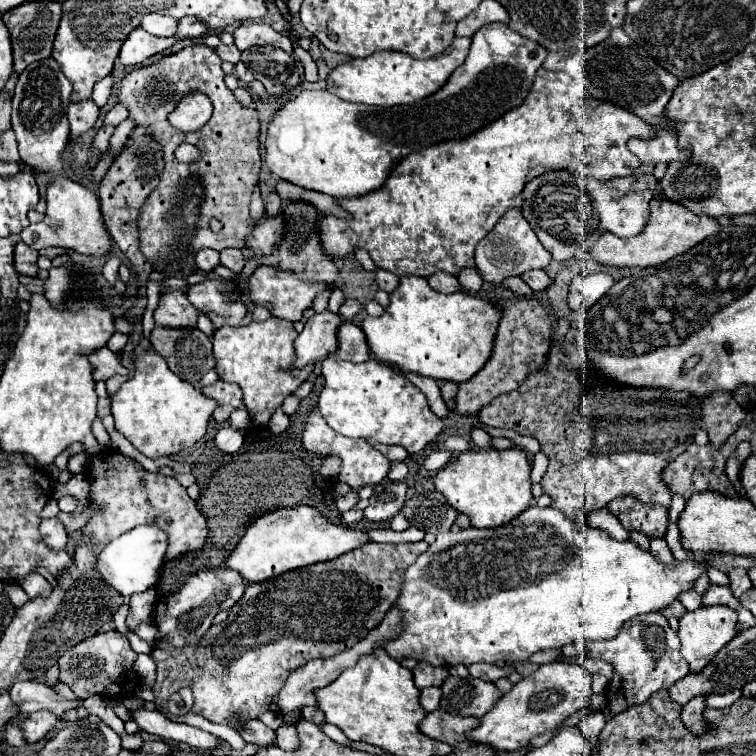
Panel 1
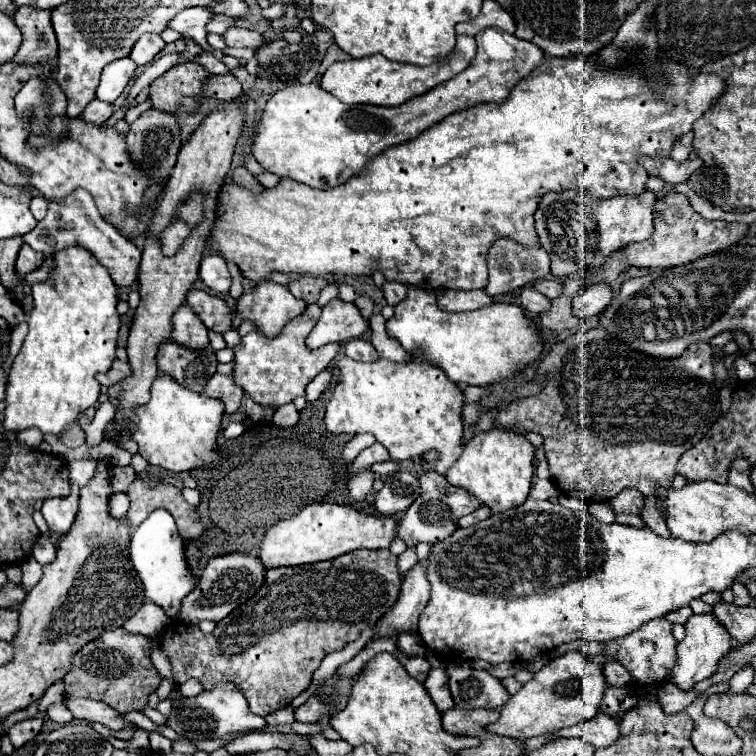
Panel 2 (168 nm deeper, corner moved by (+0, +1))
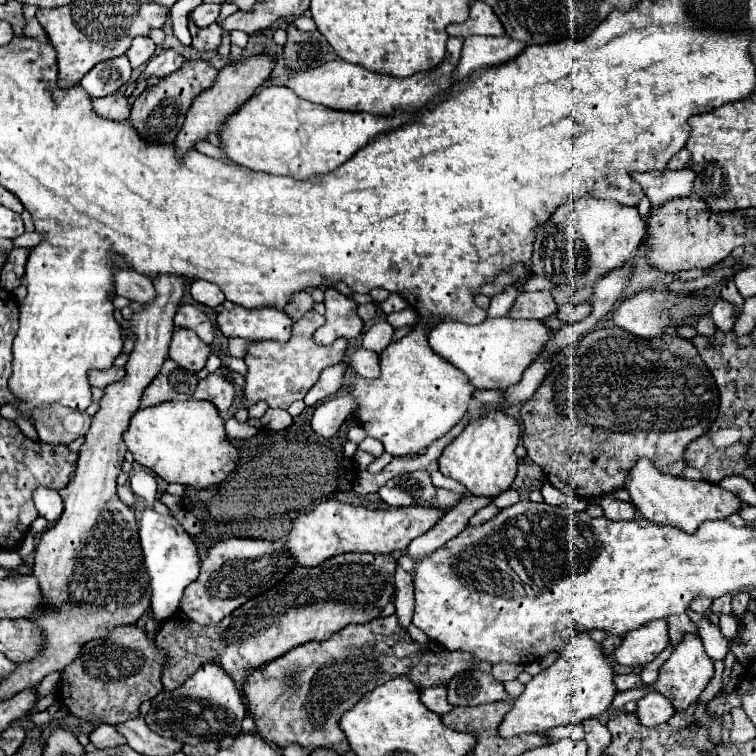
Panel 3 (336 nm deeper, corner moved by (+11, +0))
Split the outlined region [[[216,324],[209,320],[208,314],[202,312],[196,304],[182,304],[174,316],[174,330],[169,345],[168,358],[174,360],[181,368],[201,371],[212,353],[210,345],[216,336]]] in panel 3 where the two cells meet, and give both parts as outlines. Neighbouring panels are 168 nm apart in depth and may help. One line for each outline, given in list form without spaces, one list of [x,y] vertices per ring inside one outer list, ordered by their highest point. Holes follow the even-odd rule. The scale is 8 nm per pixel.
[[[182,304],[174,316],[174,326],[190,328],[205,344],[211,345],[216,336],[216,324],[209,320],[208,314],[202,312],[196,304]]]
[[[174,326],[168,358],[178,366],[190,371],[201,371],[211,353],[210,345],[201,341],[194,330]]]

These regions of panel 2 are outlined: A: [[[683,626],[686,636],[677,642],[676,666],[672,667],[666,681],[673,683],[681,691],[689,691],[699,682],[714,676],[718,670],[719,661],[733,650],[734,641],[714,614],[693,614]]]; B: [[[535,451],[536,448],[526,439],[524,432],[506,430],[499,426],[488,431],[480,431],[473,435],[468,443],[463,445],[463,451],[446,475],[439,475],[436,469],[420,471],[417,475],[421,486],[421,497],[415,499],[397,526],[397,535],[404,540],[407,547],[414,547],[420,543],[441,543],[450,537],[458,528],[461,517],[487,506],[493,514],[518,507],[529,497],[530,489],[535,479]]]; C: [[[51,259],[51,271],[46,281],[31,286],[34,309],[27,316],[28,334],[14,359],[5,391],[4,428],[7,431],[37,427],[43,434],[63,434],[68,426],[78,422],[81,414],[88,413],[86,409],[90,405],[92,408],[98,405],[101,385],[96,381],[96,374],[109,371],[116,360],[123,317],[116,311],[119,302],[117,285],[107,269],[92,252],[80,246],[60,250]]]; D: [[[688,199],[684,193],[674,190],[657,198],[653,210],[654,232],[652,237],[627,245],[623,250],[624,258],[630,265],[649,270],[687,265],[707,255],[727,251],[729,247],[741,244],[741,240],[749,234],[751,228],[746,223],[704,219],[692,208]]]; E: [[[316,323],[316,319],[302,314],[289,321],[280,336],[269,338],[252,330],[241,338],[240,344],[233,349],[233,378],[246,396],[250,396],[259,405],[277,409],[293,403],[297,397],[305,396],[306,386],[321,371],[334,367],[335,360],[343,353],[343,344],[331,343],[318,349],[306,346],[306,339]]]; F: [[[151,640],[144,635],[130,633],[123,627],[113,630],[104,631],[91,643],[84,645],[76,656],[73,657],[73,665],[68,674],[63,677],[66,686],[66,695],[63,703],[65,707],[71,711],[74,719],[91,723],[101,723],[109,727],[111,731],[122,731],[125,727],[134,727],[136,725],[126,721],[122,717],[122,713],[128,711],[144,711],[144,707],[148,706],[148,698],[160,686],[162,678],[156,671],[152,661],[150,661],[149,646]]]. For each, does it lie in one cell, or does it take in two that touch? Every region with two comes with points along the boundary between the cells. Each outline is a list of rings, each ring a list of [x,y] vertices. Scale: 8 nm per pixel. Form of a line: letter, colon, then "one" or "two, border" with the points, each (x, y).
A: one
B: two, border (445, 476), (453, 485), (463, 487), (473, 494), (483, 505)
C: one
D: one
E: one
F: two, border (65, 698), (94, 698), (112, 706), (121, 714)

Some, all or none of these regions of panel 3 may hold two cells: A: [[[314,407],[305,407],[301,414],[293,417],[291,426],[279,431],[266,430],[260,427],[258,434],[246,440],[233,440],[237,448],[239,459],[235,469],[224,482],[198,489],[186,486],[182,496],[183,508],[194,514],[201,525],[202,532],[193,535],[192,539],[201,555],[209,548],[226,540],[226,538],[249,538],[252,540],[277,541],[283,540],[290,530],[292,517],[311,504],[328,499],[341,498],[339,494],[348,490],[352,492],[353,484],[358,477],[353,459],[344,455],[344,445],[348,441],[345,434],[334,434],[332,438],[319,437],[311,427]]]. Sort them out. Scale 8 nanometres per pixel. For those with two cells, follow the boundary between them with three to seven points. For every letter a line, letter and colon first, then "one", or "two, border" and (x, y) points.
A: one

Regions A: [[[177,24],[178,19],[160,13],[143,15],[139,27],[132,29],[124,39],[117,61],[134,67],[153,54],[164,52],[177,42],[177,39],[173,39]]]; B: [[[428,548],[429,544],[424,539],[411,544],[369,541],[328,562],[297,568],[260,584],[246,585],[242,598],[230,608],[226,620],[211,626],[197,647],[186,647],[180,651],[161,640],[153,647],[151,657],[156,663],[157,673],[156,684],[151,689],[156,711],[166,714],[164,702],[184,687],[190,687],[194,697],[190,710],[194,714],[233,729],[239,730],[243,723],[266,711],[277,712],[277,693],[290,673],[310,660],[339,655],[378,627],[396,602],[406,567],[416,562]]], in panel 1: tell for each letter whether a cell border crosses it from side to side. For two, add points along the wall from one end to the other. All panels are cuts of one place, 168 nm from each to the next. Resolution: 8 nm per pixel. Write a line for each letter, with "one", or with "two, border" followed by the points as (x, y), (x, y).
A: two, border (138, 27), (154, 35), (172, 37)
B: one

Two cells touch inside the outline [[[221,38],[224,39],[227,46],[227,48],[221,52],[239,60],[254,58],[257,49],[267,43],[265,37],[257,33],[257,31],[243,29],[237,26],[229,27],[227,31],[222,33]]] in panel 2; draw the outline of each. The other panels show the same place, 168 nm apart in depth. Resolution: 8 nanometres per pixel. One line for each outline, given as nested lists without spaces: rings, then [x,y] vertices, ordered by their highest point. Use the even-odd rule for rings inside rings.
[[[229,27],[227,31],[222,33],[221,38],[224,39],[227,48],[251,48],[257,50],[266,44],[265,37],[250,29],[242,27]]]
[[[226,48],[221,52],[227,56],[231,55],[239,60],[248,60],[251,57],[255,57],[257,50],[251,48]]]

